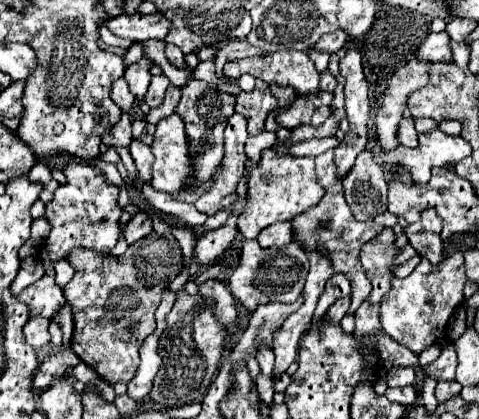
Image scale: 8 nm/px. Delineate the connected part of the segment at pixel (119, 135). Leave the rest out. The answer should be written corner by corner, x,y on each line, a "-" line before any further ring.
122,111
120,123
116,123
116,127
112,127
112,131
108,131
108,135
104,135
104,143
110,145
110,147
116,147
116,145
128,147
130,141
132,141
130,115
128,115
128,111

